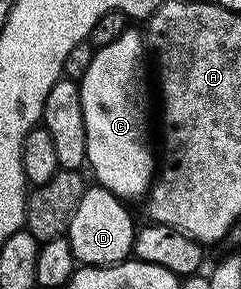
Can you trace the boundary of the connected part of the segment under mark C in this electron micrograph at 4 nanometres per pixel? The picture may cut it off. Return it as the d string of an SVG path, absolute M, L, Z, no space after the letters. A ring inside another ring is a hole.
M128 30L116 38L116 42L108 42L108 46L97 49L92 58L92 66L88 66L88 74L80 82L82 105L84 106L84 130L88 138L86 164L94 171L94 176L101 187L112 194L122 197L127 202L145 197L156 175L156 152L150 149L150 136L146 133L146 88L142 85L142 59L148 56L148 48L144 43L141 31Z

